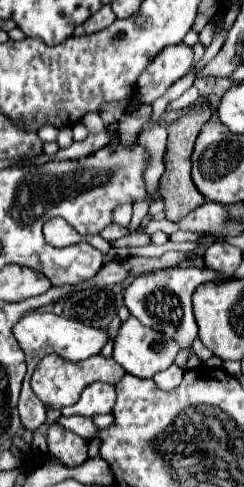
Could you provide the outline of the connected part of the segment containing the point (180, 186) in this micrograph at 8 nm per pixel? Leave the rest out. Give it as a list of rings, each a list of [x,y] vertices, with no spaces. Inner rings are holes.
[[[206,100],[206,104],[200,110],[190,112],[188,116],[176,120],[174,124],[168,126],[168,150],[166,150],[166,172],[162,176],[162,196],[164,196],[164,214],[168,220],[180,220],[182,216],[186,216],[190,210],[198,208],[204,202],[204,196],[198,192],[198,188],[194,186],[192,178],[190,178],[190,168],[192,168],[192,150],[194,150],[194,142],[204,126],[204,122],[212,116],[212,108],[210,102]]]

